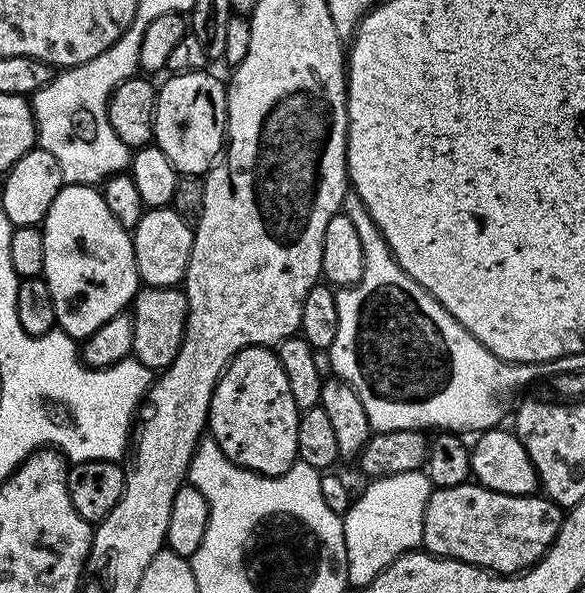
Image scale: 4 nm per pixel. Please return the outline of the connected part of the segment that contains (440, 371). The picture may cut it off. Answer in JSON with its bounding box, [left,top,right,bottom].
[329,195,540,434]

